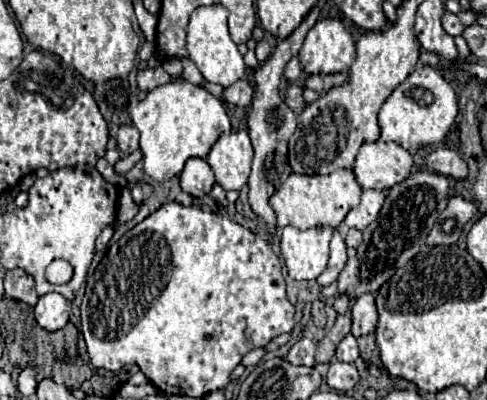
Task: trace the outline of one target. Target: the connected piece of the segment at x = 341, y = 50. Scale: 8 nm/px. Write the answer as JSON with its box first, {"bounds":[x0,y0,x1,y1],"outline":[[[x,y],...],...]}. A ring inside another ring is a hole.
{"bounds":[298,20,356,76],"outline":[[[318,20],[306,34],[298,58],[308,76],[346,72],[356,58],[354,38],[340,20]]]}

